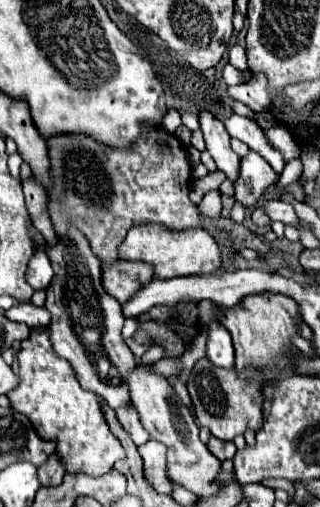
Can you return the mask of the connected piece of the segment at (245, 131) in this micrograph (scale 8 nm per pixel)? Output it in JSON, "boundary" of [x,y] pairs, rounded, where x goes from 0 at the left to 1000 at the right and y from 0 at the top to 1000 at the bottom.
{"boundary":[[[725,227],[719,235],[706,235],[700,247],[706,247],[719,270],[738,270],[738,274],[763,278],[788,298],[813,302],[850,325],[850,333],[869,345],[881,341],[894,318],[881,310],[881,302],[844,286],[825,254],[813,254],[813,247],[800,239],[781,239],[781,235],[750,231],[750,227]]]}

